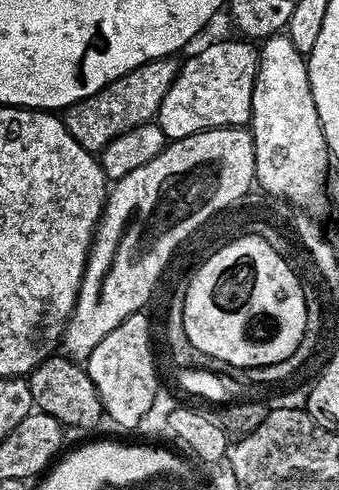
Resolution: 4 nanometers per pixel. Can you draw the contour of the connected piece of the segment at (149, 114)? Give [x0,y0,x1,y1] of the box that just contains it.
[62,59,178,154]

